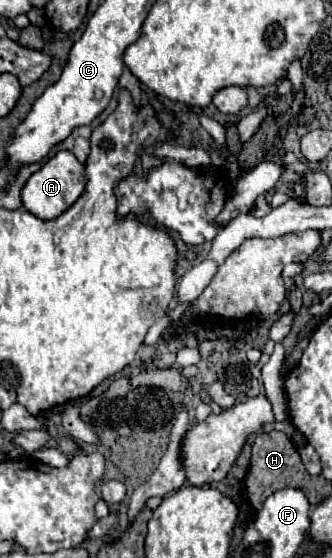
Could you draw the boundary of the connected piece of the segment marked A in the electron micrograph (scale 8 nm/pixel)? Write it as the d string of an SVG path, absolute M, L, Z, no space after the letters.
M58 151L52 155L36 173L32 173L22 187L22 205L40 219L54 219L62 215L84 191L86 173L84 165L74 157L72 151Z

